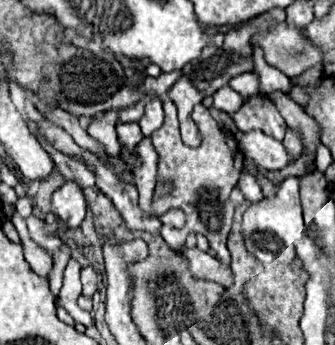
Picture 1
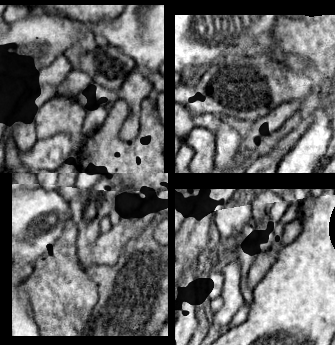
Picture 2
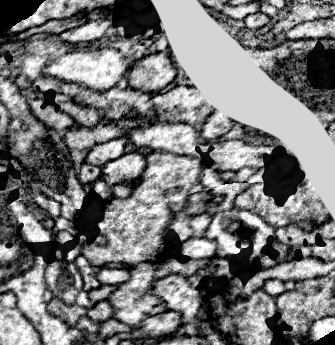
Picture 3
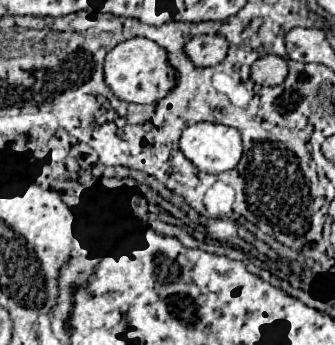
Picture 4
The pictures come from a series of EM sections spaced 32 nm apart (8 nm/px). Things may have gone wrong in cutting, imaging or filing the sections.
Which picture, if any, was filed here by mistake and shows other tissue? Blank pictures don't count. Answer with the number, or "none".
4

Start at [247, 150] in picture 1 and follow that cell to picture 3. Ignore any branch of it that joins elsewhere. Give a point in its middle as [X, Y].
[173, 288]

